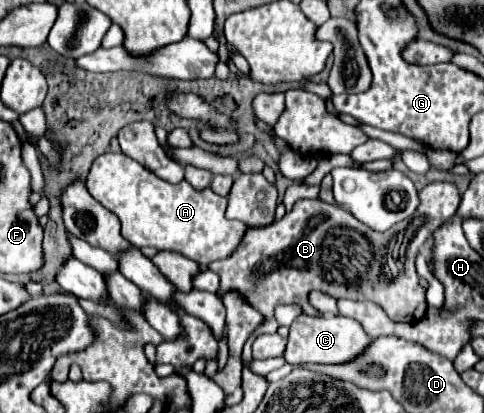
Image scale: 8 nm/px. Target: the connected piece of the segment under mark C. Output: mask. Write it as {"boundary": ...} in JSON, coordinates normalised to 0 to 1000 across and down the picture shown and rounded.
{"boundary":[[[620,760],[595,809],[595,833],[587,847],[587,872],[595,881],[715,881],[764,838],[769,818],[752,804],[740,775],[715,765],[686,765],[686,770],[640,770]]]}

